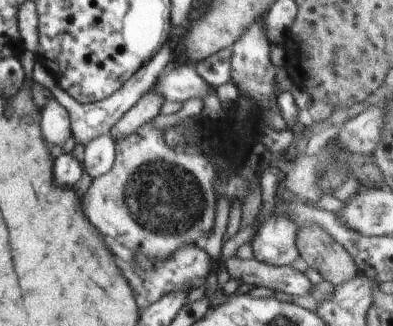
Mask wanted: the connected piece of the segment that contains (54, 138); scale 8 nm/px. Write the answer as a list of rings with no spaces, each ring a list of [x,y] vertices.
[[[55,99],[40,110],[42,115],[42,137],[50,145],[63,146],[72,134],[68,110]]]

